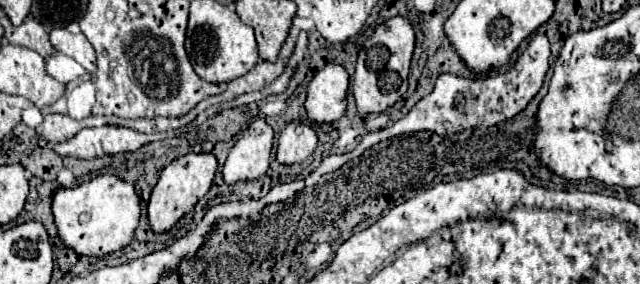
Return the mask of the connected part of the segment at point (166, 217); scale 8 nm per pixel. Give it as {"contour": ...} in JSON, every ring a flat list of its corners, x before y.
{"contour":[[190,152,190,154,174,160,172,164,168,164,162,170,160,180,154,186,150,202,148,202,148,206,150,206,150,216,148,216,150,228,156,234,168,232,184,214,194,210,198,200,204,198,206,192,210,190,214,172,216,172,216,158,212,154,194,154,194,152]]}

